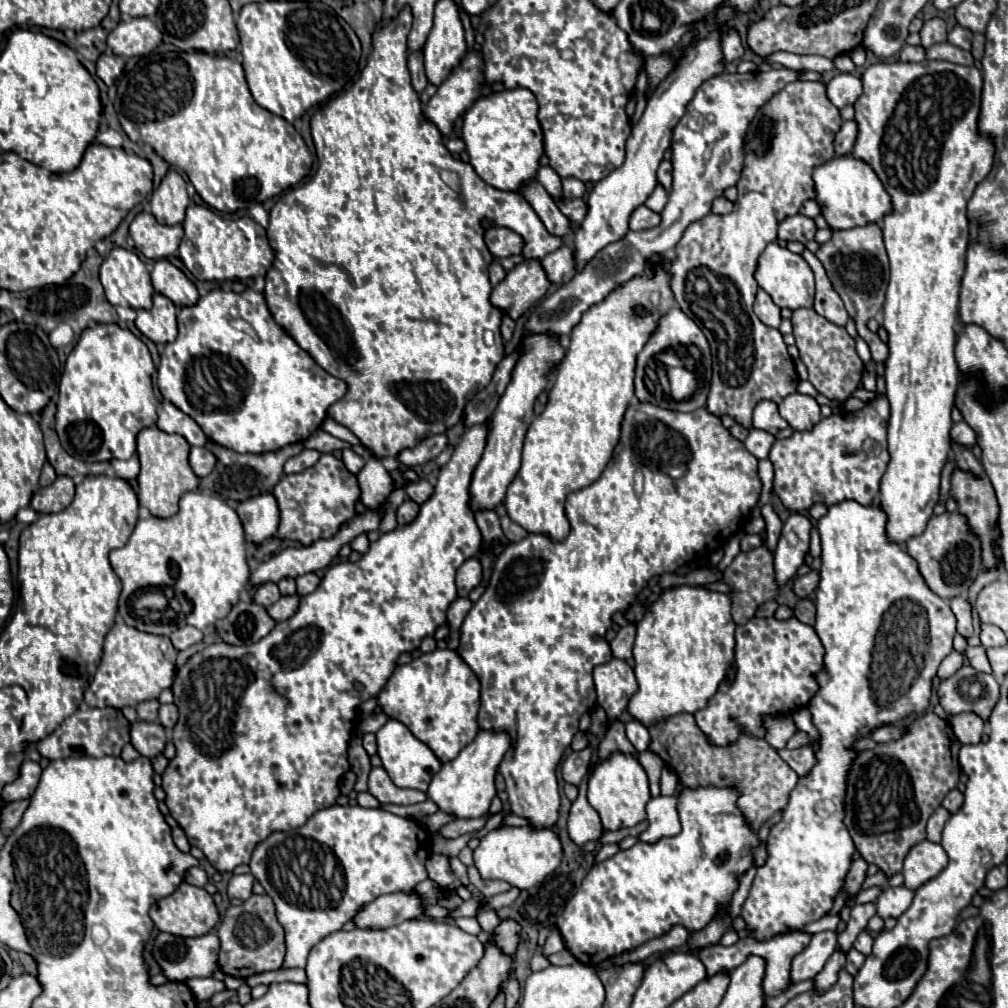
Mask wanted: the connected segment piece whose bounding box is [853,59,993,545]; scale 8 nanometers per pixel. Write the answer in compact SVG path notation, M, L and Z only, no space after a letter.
M879 61L871 67L861 77L863 81L863 95L855 103L855 121L859 125L859 135L857 143L853 147L853 155L857 159L863 159L873 167L877 177L881 179L883 187L887 189L891 197L891 207L893 211L887 213L881 221L883 237L885 237L885 247L889 253L891 261L891 281L887 287L887 299L883 305L883 327L889 333L889 359L885 363L885 381L887 381L887 399L891 403L891 419L889 419L889 455L891 461L883 473L881 485L879 485L879 507L887 515L887 525L885 525L885 535L893 543L905 543L907 539L921 535L929 517L933 515L933 507L939 501L939 483L941 483L941 469L951 453L951 443L949 443L949 431L953 427L951 421L951 409L955 403L955 393L959 387L959 369L955 363L955 337L957 337L957 309L959 309L959 287L961 287L961 277L965 273L965 253L967 253L967 243L969 243L969 219L967 219L967 203L969 197L973 195L973 189L977 187L979 181L983 181L993 167L993 143L985 141L985 137L977 137L977 113L979 113L979 103L981 103L981 73L977 67L963 67L955 65L949 61L919 61L919 63L887 63Z

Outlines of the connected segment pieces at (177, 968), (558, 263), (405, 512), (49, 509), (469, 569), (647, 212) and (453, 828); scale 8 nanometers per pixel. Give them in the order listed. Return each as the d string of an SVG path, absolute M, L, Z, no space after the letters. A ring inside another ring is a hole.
M159 933L153 945L153 955L169 981L185 981L193 977L211 977L213 971L217 971L217 949L220 949L220 940L215 933L189 939L175 937L169 933Z
M563 245L557 251L545 255L541 259L541 263L543 263L543 269L547 271L549 281L553 281L553 283L563 285L563 283L571 281L577 273L577 269L575 269L575 251L569 245Z
M405 499L403 505L397 509L397 523L407 525L417 517L417 513L419 513L419 505L415 501L411 501L411 499Z
M57 477L55 483L41 487L33 499L31 499L31 507L37 513L59 513L61 509L65 509L75 495L75 483L71 481L71 477Z
M467 559L459 569L457 569L457 595L467 597L473 587L481 583L481 565L477 565L477 559Z
M639 205L631 217L629 217L629 229L631 231L643 231L643 229L651 229L653 225L657 225L657 221L661 221L659 213L653 213L651 209L647 209L645 205Z
M487 815L479 817L479 819L473 819L473 821L457 821L457 819L453 819L451 823L447 823L447 825L443 825L439 829L439 835L445 837L445 839L455 839L455 837L465 835L465 833L475 833L485 825L485 821L487 821Z

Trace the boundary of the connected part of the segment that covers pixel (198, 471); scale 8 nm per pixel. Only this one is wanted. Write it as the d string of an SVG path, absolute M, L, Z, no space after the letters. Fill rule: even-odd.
M191 447L189 449L189 465L197 477L209 475L213 471L215 461L217 459L213 457L213 453L209 453L205 447Z

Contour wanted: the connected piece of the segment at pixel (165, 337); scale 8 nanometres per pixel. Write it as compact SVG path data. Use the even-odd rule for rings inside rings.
M155 293L153 307L149 311L147 309L137 311L135 327L153 343L171 343L177 337L175 315L177 315L175 305L167 297Z

